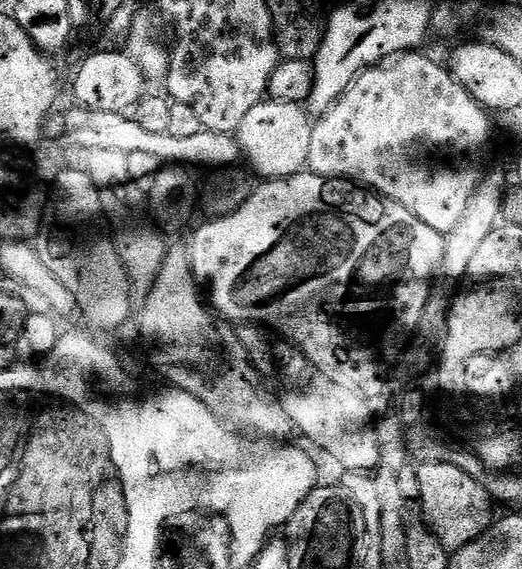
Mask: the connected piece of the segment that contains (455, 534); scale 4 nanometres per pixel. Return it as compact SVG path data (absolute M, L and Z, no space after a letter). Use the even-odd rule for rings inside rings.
M421 463L417 471L422 519L447 551L460 550L488 532L496 517L496 505L468 471L460 471L460 467L448 463Z

